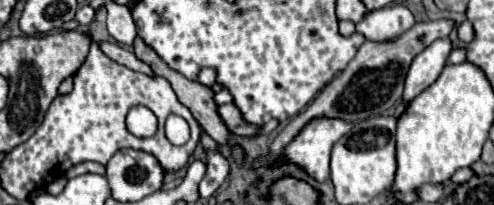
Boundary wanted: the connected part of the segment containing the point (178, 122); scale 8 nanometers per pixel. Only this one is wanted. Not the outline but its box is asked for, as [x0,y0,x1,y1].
[165,115,190,145]

